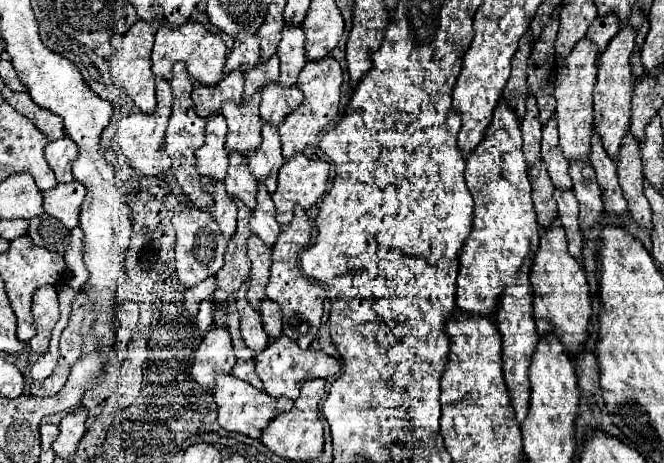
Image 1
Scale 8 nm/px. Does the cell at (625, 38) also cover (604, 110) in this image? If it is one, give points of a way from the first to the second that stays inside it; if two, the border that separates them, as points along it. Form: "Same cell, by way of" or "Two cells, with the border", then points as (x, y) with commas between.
Same cell, by way of (608, 72)

